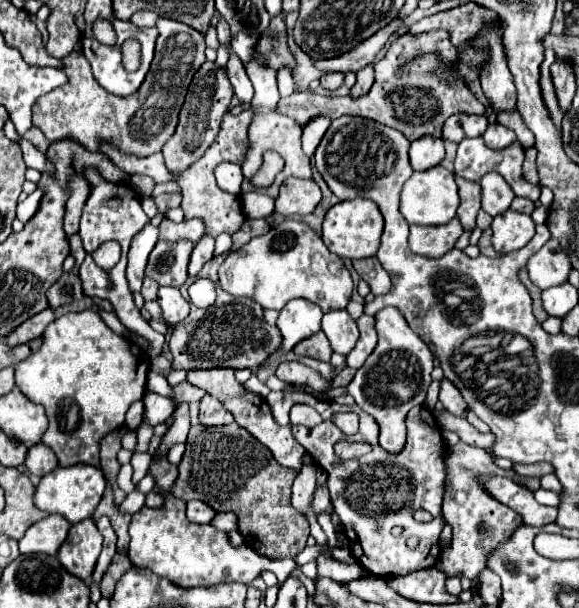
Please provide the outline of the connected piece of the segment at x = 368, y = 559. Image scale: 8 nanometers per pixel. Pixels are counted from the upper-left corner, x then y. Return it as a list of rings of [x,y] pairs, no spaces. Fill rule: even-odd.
[[[271,391],[267,403],[273,411],[275,421],[281,425],[289,423],[289,411],[295,403],[307,403],[315,407],[317,413],[323,417],[323,421],[313,429],[293,425],[293,437],[327,473],[333,511],[341,519],[353,557],[361,565],[365,565],[365,569],[369,569],[377,577],[389,577],[389,575],[395,577],[427,569],[437,563],[441,555],[439,533],[445,527],[441,505],[443,505],[445,479],[447,479],[447,465],[443,457],[447,453],[447,447],[443,443],[441,429],[431,411],[427,411],[423,405],[417,405],[407,413],[405,451],[401,451],[401,455],[389,455],[381,451],[381,447],[375,443],[375,439],[379,437],[377,421],[371,415],[365,415],[365,411],[359,405],[337,405],[335,401],[317,401],[315,397],[305,393],[281,393],[281,391]],[[341,411],[357,411],[359,431],[355,435],[345,435],[337,425],[333,425],[333,415]],[[339,439],[365,441],[373,449],[363,457],[343,461],[333,451],[333,445]],[[415,509],[429,511],[433,519],[429,523],[417,523],[413,519]],[[377,527],[381,527],[381,531],[377,531]],[[413,535],[419,537],[417,549],[407,547],[407,539]]]

